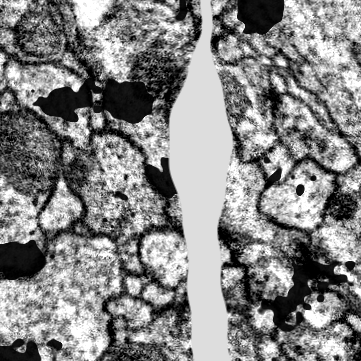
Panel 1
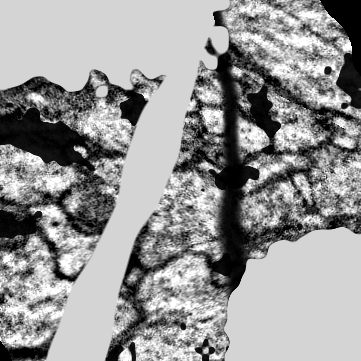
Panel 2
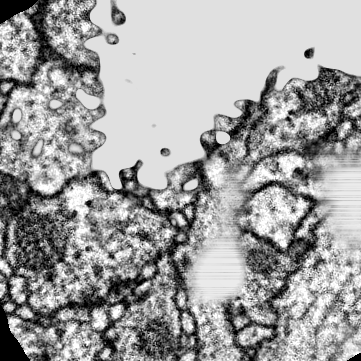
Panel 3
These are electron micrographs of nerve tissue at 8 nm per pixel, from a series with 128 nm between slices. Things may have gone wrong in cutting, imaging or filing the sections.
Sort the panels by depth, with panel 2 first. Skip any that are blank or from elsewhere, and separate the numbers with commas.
2, 1, 3

